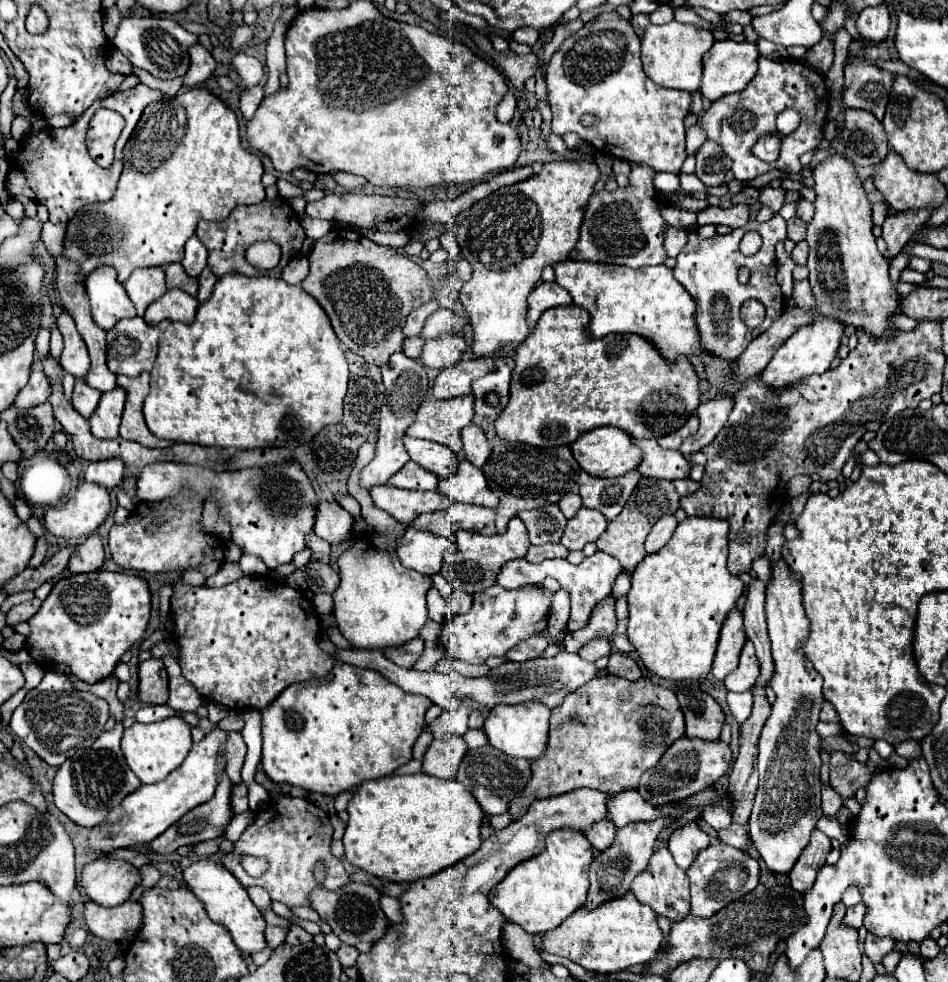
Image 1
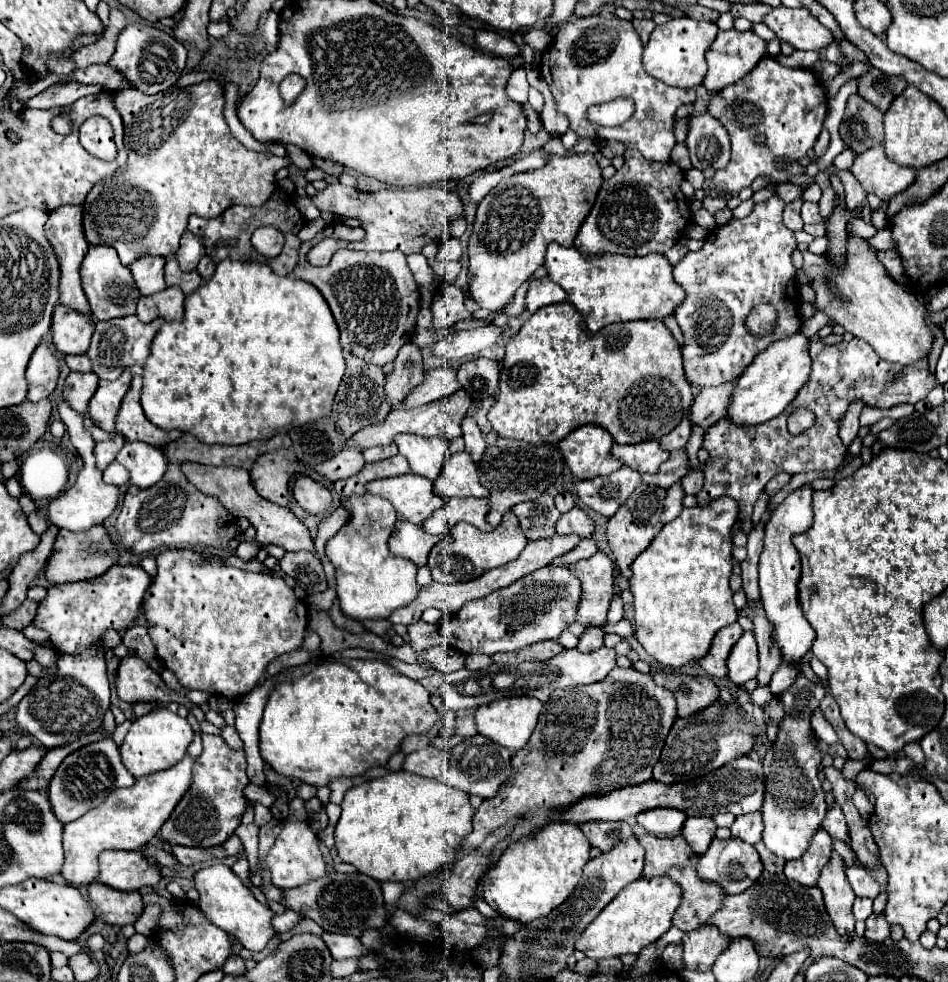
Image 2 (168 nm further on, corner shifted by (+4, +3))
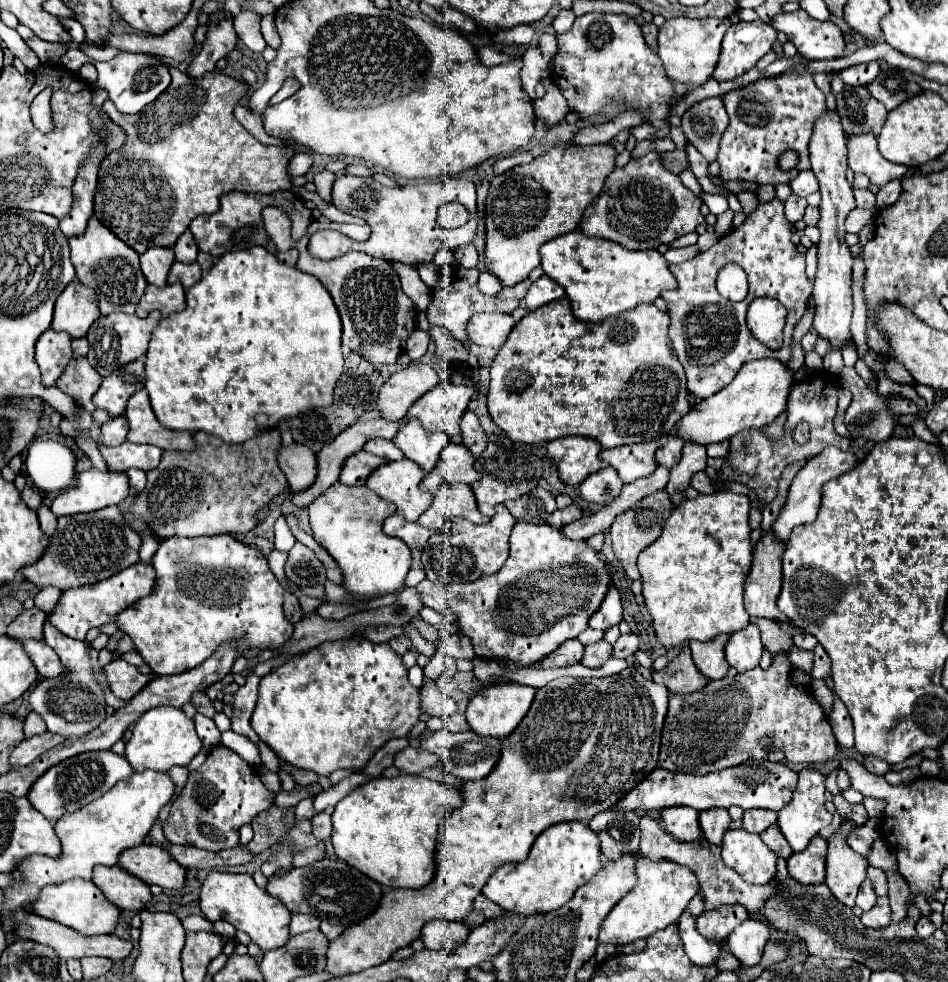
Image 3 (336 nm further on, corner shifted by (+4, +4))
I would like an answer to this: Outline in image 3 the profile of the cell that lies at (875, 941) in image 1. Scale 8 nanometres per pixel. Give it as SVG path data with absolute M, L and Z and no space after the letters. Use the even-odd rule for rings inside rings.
M883 896L883 898L877 898L877 904L869 912L863 912L861 922L867 928L887 928L891 924L889 916L891 916L889 900L887 900L887 896Z

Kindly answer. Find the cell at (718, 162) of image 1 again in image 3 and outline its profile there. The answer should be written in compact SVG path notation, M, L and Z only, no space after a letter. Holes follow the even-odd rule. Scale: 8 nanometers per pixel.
M707 98L683 114L681 128L687 136L687 142L693 144L709 162L715 162L727 122L729 118L721 98Z

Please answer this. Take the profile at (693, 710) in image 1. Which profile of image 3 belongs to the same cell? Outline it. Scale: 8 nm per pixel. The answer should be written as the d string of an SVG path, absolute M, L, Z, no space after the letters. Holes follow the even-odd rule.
M685 646L679 656L675 656L663 670L653 672L653 682L661 682L669 688L673 694L691 694L707 686L709 678L699 672L699 668L693 664L691 652Z

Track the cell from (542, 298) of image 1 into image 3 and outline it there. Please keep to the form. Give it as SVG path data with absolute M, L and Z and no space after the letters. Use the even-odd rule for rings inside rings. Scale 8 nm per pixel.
M543 274L537 282L531 284L531 288L525 296L525 306L529 310L535 310L535 308L539 308L543 304L549 304L553 300L559 300L563 296L565 296L565 290L555 280L551 280L549 276Z

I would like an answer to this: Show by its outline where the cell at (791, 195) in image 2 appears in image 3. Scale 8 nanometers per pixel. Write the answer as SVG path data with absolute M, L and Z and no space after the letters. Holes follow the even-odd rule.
M803 170L795 176L795 180L791 182L791 190L795 196L809 196L811 192L819 190L819 184L815 180L815 174L811 170Z

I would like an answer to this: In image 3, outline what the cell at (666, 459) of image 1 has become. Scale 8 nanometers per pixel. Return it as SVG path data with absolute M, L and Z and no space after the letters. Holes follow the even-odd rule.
M643 442L601 450L599 456L619 472L623 482L633 482L655 472L655 468L659 466L659 462L655 460L655 450L657 442Z

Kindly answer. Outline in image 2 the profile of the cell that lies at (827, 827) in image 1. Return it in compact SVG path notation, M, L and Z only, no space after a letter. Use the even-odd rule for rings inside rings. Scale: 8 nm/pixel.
M847 867L845 875L847 875L847 879L849 879L849 883L851 883L851 887L853 887L857 897L871 897L871 899L875 899L879 895L881 887L871 877L871 873L867 869L863 869L863 867Z

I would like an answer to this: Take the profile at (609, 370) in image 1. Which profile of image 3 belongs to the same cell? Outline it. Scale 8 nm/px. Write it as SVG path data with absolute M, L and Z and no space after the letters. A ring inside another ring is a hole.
M567 298L555 300L551 304L545 304L533 312L529 312L525 318L521 318L515 328L511 330L507 342L501 346L501 350L497 352L493 364L491 364L491 386L489 386L489 394L487 394L487 406L489 406L489 414L493 418L493 422L513 440L513 442L523 442L523 444L539 444L539 442L551 442L555 438L561 436L587 436L587 438L595 438L599 440L599 444L603 448L617 448L617 446L625 446L625 444L637 444L637 442L651 442L651 440L659 440L667 434L673 432L673 428L679 424L679 420L691 410L689 404L689 392L685 386L685 370L679 364L673 348L671 348L671 340L669 340L669 314L661 312L657 306L653 304L645 304L639 306L631 312L621 312L619 316L607 318L603 324L583 324L579 320L575 320L573 312L571 312L571 304Z

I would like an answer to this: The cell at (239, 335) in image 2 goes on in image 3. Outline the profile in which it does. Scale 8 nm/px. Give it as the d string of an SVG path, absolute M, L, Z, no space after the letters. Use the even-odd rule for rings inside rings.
M253 246L249 250L239 250L231 254L223 254L217 264L209 270L205 278L201 278L195 286L187 290L187 308L175 316L163 318L153 330L147 360L145 360L145 388L149 392L151 408L157 420L171 430L189 430L189 432L207 432L221 438L227 444L241 444L259 432L257 416L265 414L269 424L277 424L279 420L295 418L303 410L325 408L333 400L333 390L337 380L343 374L343 354L341 354L341 318L333 304L333 298L325 292L325 286L311 274L303 274L293 266L281 264L273 254L269 254L261 246Z

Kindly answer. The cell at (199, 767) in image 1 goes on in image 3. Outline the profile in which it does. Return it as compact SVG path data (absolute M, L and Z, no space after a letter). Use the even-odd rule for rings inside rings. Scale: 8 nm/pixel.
M143 770L115 784L115 788L91 804L59 818L55 822L55 832L63 844L61 858L55 860L47 856L31 856L31 860L23 860L23 868L17 868L13 872L15 884L5 890L5 904L1 912L13 912L15 908L29 910L27 902L35 900L35 894L39 894L39 890L47 884L63 884L75 878L89 880L95 866L115 866L117 856L123 850L143 844L161 808L173 798L173 794L175 784L167 772Z

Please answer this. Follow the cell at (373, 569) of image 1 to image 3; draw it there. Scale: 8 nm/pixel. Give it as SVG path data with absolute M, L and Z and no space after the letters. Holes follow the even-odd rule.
M339 482L309 504L313 536L339 564L343 572L343 588L347 592L365 598L381 598L405 588L405 578L411 566L411 550L403 544L403 540L383 534L383 520L395 512L397 508L393 502L383 500L367 486L347 488Z

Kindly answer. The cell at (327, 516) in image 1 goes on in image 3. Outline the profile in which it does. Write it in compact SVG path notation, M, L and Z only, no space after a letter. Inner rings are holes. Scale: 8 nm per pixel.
M293 444L289 448L281 448L277 456L279 468L287 476L287 484L291 492L305 492L315 484L317 478L317 460L309 448Z

